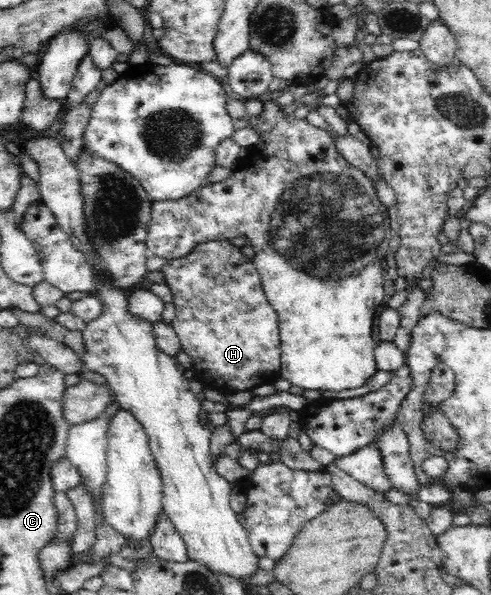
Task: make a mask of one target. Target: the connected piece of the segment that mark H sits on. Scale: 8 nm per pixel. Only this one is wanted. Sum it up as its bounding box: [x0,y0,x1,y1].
[161,239,281,393]

